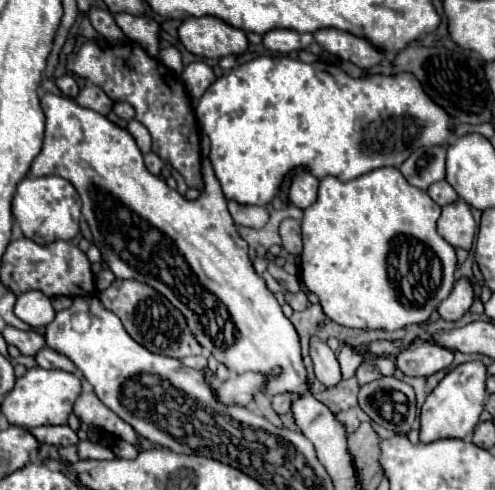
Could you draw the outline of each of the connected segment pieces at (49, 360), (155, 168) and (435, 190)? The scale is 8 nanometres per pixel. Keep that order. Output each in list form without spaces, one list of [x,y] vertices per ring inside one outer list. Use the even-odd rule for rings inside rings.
[[[47,346],[35,356],[35,360],[41,368],[57,368],[57,370],[65,370],[65,372],[71,372],[71,374],[79,374],[77,366],[67,356],[59,354],[59,352],[55,352]]]
[[[149,152],[149,154],[145,154],[145,166],[147,166],[147,170],[151,174],[157,176],[161,172],[161,168],[163,168],[163,160],[155,152]]]
[[[441,180],[441,182],[431,184],[429,190],[427,190],[427,194],[429,194],[439,206],[447,206],[447,204],[451,204],[451,202],[455,202],[455,200],[459,198],[457,192],[451,188],[451,184],[449,184],[447,180]]]

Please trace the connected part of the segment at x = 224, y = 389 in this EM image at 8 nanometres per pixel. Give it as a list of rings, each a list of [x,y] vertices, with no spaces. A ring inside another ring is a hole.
[[[245,372],[229,378],[223,384],[215,384],[215,394],[223,404],[241,404],[247,406],[253,398],[253,392],[265,386],[265,376],[255,372]]]

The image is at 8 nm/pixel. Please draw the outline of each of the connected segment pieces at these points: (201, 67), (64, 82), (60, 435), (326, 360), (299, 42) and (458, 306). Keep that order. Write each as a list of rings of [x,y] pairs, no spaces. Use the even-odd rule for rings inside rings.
[[[193,62],[193,64],[189,64],[183,70],[181,80],[183,80],[185,90],[187,90],[189,96],[201,98],[205,94],[205,90],[213,84],[215,74],[213,74],[213,70],[205,62]]]
[[[65,74],[65,76],[57,78],[55,84],[57,84],[59,90],[61,90],[65,96],[69,96],[69,98],[75,98],[75,96],[79,94],[79,86],[77,86],[77,82],[75,82],[75,78],[73,78],[71,74]]]
[[[67,424],[63,426],[39,426],[39,428],[31,428],[33,436],[41,442],[41,444],[61,444],[61,446],[69,446],[69,444],[79,444],[77,432],[73,432]]]
[[[311,338],[311,358],[313,358],[313,366],[315,366],[315,378],[325,388],[337,386],[343,380],[337,356],[325,342]]]
[[[271,30],[263,36],[265,48],[269,48],[271,52],[281,52],[281,54],[307,48],[311,42],[313,42],[313,34],[301,34],[295,30]]]
[[[459,278],[457,284],[453,286],[453,292],[449,294],[449,298],[439,304],[437,312],[441,314],[443,320],[455,322],[471,308],[473,300],[475,300],[475,292],[473,292],[471,280],[469,278]]]

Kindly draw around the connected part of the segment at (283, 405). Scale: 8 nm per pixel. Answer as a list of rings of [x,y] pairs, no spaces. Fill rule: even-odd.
[[[279,394],[279,396],[273,396],[271,404],[273,404],[273,410],[281,416],[285,412],[289,412],[289,404],[291,404],[291,394]]]

